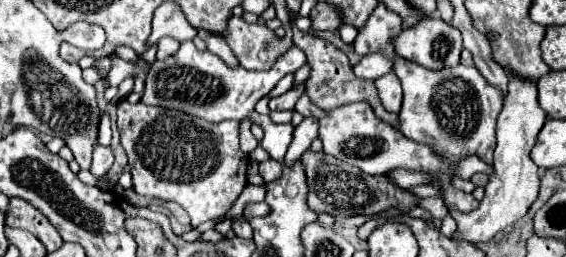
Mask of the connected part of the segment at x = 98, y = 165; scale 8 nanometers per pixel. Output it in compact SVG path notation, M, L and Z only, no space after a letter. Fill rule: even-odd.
M95 147L93 151L93 163L91 163L91 173L95 177L101 177L105 175L113 165L113 151L107 149L107 147Z

